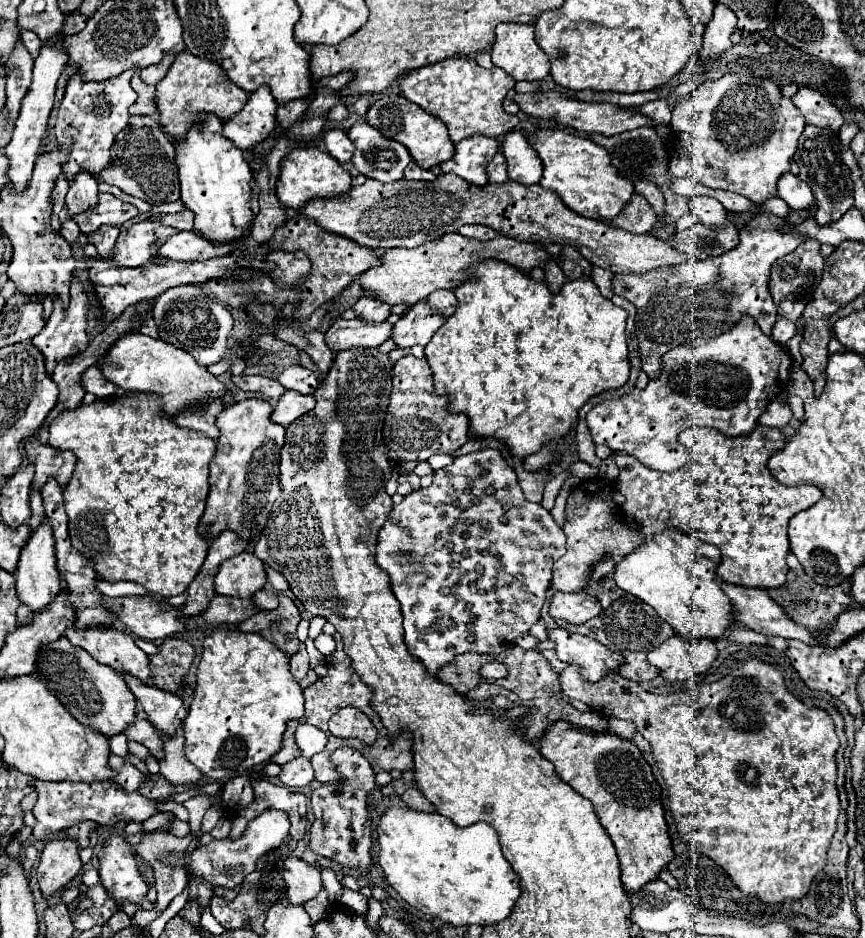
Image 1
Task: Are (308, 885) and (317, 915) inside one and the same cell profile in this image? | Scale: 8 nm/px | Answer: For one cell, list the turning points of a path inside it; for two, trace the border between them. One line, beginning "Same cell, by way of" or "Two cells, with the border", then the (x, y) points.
Two cells, with the border (304, 906), (308, 901), (314, 900), (320, 894), (320, 891), (323, 888)

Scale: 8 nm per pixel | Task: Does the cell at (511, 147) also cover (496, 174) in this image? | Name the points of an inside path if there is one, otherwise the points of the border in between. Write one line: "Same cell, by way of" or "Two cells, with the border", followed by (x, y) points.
Two cells, with the border (500, 150), (503, 153), (503, 156), (506, 157), (509, 180)

